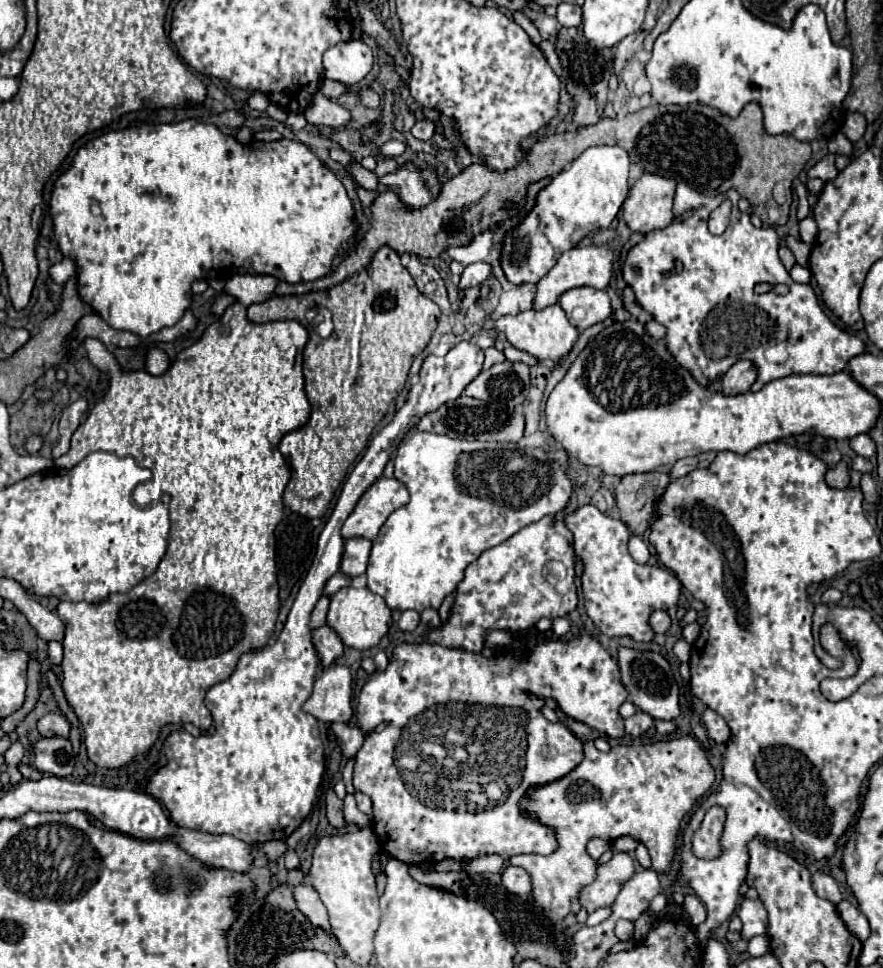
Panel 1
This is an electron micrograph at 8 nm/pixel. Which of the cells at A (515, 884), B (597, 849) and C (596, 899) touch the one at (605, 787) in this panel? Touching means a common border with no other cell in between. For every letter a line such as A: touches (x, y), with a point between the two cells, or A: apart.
A: touches (528, 875)
B: touches (588, 842)
C: touches (589, 884)

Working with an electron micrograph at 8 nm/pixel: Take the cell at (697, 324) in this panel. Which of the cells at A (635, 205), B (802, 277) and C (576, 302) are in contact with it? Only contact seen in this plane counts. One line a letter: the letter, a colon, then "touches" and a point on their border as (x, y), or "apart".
A: touches (671, 210)
B: touches (796, 281)
C: apart

